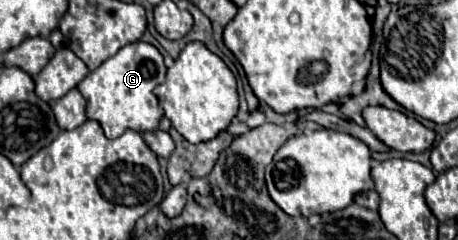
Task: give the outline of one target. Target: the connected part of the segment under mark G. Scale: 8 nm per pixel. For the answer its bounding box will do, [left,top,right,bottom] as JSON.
[78,41,166,139]

